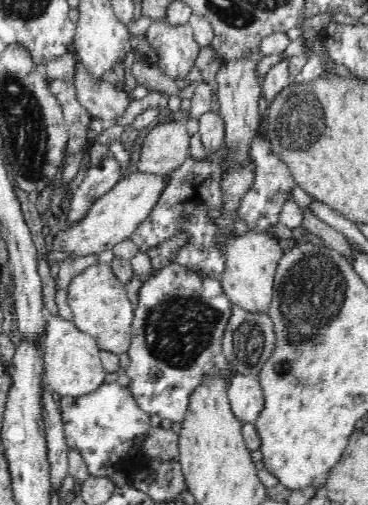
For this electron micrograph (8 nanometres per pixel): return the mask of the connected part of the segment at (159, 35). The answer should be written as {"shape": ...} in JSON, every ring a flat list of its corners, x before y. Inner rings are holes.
{"shape":[[155,19,148,26,146,39,157,54,157,68,173,80,186,77,195,66,199,44,188,25,172,26,164,19]]}

